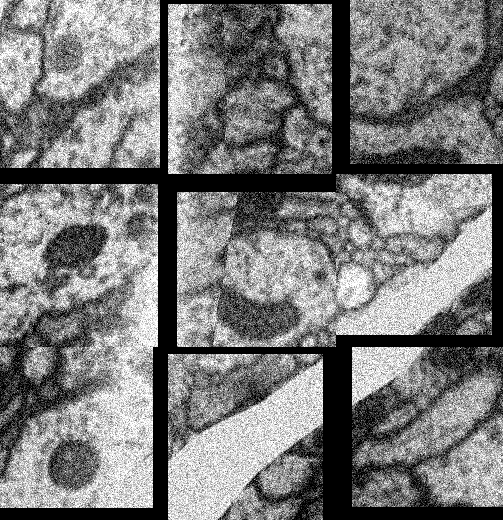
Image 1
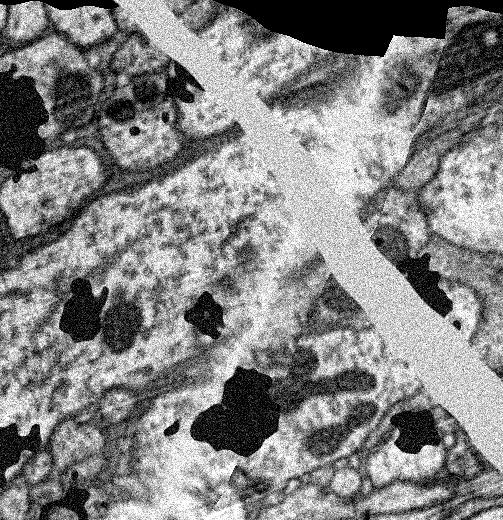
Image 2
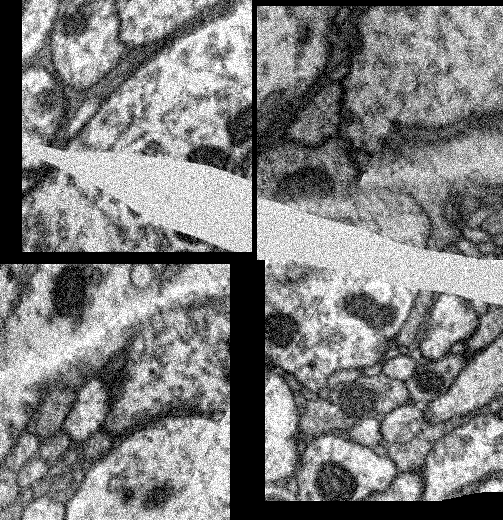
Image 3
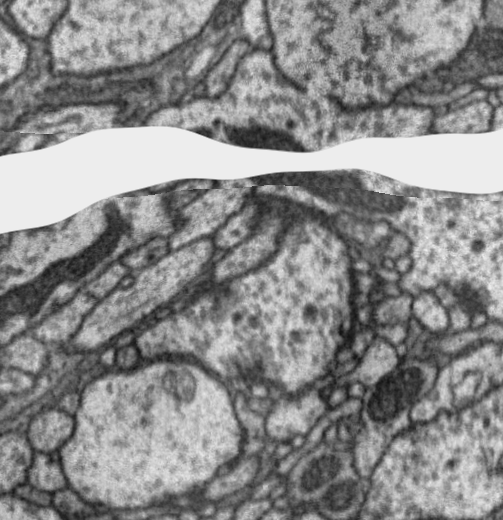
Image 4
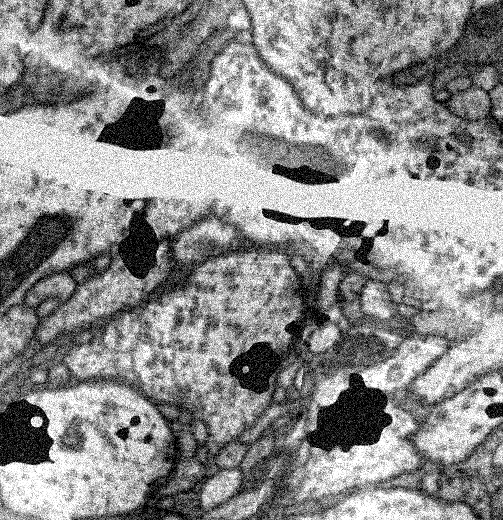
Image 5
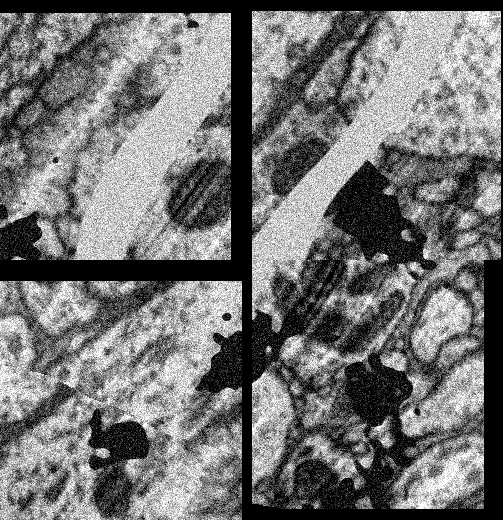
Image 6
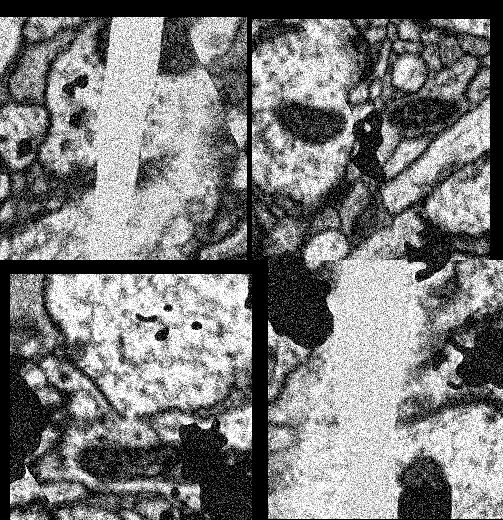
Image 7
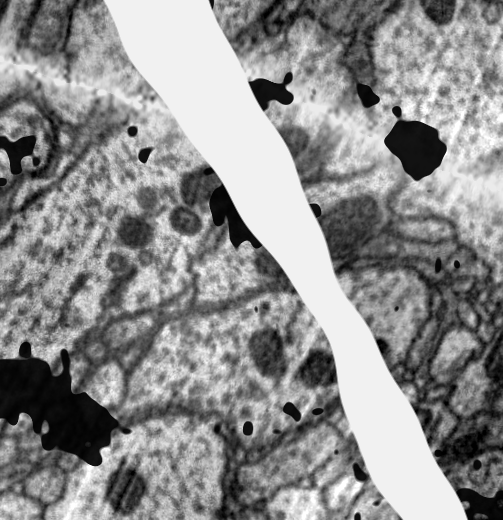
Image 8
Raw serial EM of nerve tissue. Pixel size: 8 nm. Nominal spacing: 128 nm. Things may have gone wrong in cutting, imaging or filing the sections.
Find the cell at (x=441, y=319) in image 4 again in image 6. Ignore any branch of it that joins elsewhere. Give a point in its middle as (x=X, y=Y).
(x=446, y=314)

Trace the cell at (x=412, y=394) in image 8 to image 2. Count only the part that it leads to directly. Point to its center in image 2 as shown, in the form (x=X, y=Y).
(x=346, y=483)

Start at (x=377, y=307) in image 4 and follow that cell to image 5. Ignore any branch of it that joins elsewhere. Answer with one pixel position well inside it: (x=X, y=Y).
(x=351, y=285)

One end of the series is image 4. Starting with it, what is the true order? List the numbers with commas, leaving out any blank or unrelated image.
4, 5, 7, 1, 8, 3, 6, 2

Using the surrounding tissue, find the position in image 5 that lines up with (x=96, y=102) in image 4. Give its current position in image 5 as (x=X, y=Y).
(x=86, y=118)

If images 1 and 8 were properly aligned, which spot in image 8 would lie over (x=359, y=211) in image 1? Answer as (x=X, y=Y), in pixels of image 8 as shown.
(x=464, y=266)

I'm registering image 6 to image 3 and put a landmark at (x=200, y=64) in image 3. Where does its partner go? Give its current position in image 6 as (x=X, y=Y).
(x=158, y=335)

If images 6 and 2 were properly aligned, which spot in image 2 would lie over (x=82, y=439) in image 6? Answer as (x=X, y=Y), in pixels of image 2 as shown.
(x=95, y=266)

